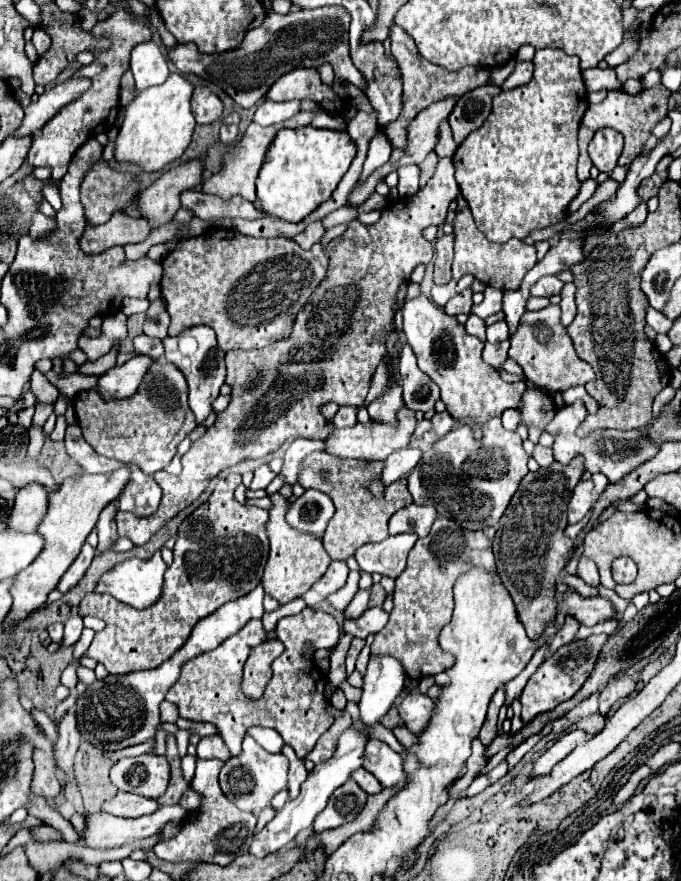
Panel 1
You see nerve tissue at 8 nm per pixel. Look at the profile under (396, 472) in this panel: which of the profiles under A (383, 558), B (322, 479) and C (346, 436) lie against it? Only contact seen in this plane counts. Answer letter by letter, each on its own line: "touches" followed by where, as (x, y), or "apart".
A: apart
B: touches (396, 481)
C: touches (394, 451)

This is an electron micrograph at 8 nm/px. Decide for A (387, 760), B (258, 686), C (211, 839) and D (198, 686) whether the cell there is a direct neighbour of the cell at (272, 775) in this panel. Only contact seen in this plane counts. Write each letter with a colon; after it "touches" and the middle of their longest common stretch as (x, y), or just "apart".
A: apart
B: apart
C: touches (227, 797)
D: touches (241, 747)

